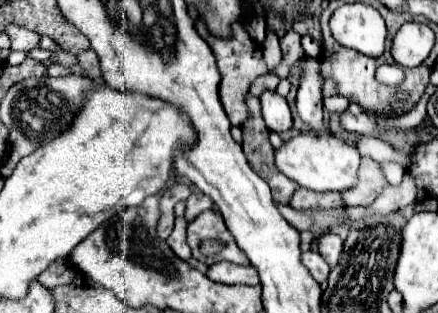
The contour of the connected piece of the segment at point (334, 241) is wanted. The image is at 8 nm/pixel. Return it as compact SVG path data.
M326 233L320 239L320 255L330 263L330 267L336 267L342 255L342 239L336 233Z

